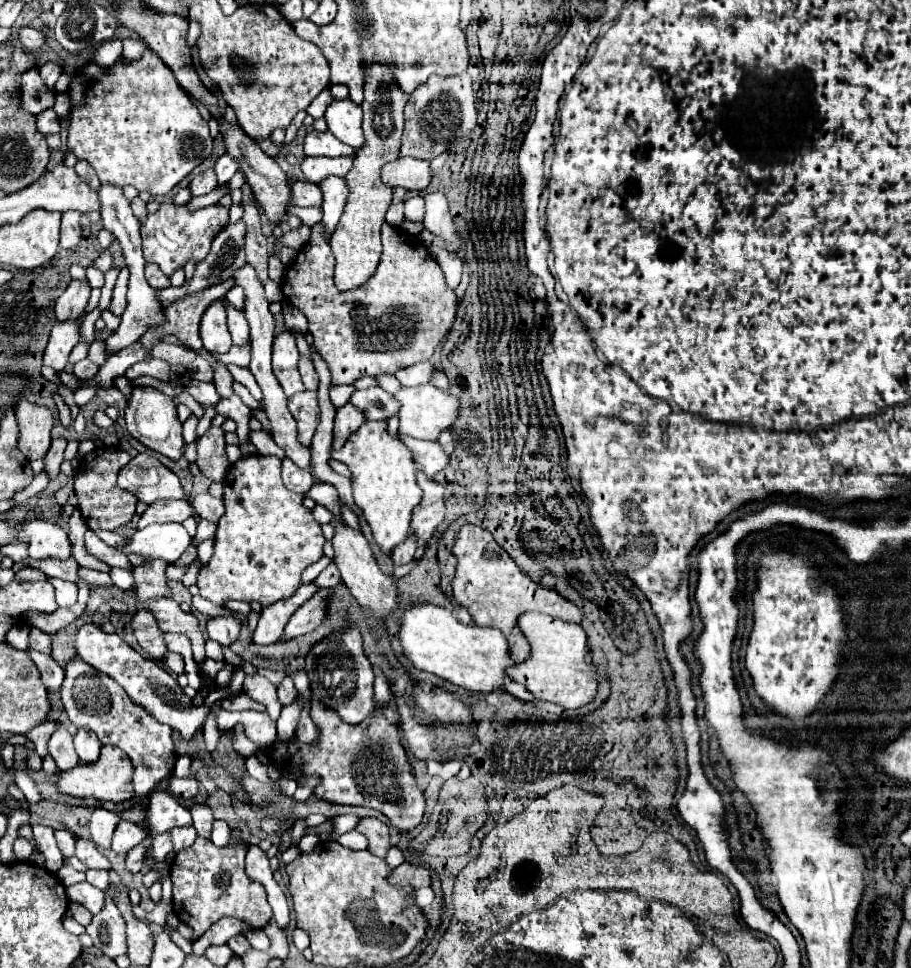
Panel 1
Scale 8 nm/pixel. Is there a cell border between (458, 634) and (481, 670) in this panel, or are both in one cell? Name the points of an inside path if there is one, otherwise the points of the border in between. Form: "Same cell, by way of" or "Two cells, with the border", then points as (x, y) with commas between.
Same cell, by way of (470, 652)

